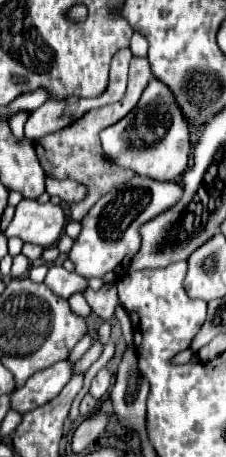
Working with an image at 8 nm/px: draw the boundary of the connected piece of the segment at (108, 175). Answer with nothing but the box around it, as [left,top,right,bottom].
[35,57,153,221]

